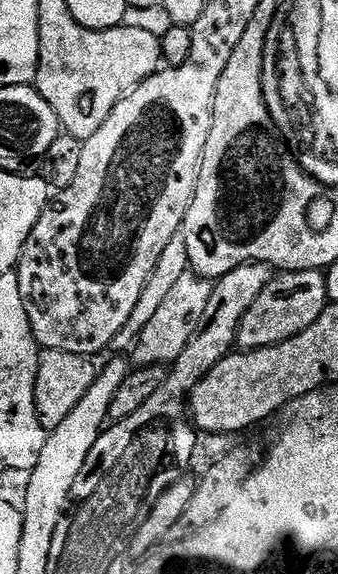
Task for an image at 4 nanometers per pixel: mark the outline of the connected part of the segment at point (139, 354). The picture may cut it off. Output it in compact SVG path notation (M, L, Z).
M190 271L184 273L171 287L169 294L163 298L159 311L151 318L151 323L143 327L132 350L131 361L134 366L161 365L168 366L187 347L187 343L197 333L197 327L203 319L203 311L207 311L207 303L213 294L214 282L197 276Z

